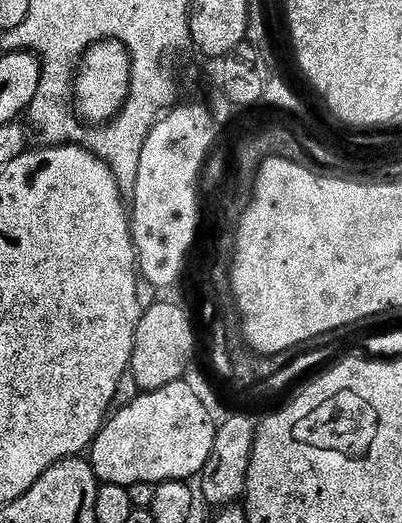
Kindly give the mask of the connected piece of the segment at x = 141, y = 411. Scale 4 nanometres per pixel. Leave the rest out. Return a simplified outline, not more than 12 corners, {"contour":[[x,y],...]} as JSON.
{"contour":[[184,376],[141,385],[87,446],[102,482],[192,470],[216,426]]}

